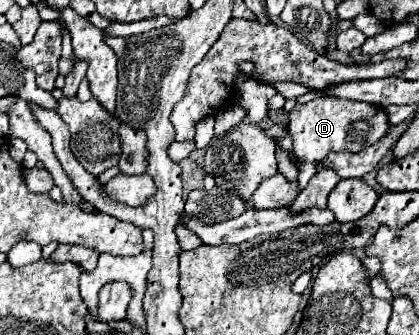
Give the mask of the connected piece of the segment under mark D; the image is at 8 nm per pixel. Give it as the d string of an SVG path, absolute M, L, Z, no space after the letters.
M317 97L305 105L295 105L289 113L289 135L293 139L293 155L299 161L321 161L331 151L361 151L377 143L389 129L389 119L385 111L377 105L349 101L349 99L329 99Z

